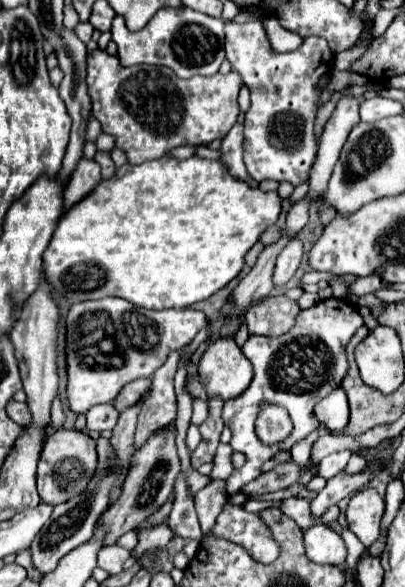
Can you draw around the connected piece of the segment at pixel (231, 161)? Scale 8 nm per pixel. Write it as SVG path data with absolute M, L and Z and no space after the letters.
M235 123L233 129L223 137L219 161L223 165L227 165L227 173L231 173L233 177L239 177L239 179L251 183L253 187L259 185L255 179L249 177L245 163L243 163L243 125L241 123Z

